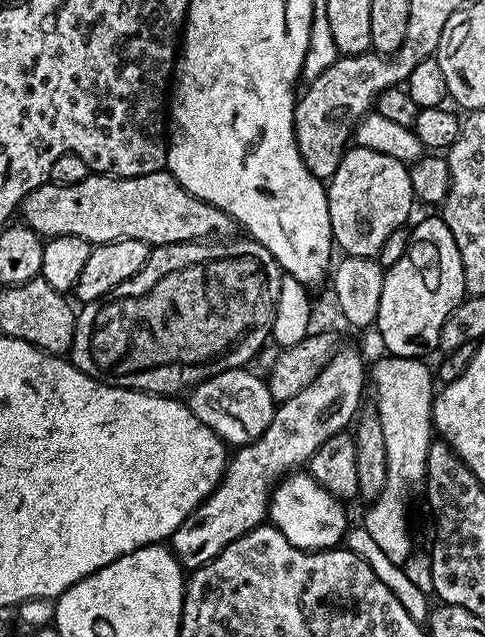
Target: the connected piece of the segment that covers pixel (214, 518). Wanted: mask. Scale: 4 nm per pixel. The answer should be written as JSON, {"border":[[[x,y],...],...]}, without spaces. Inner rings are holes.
{"border":[[[343,349],[336,350],[334,355],[328,361],[320,373],[317,374],[316,379],[308,385],[307,388],[302,389],[301,393],[297,393],[295,397],[290,397],[284,403],[278,404],[273,413],[273,421],[269,421],[269,429],[265,429],[265,433],[261,433],[256,440],[240,446],[238,450],[230,456],[229,463],[232,468],[243,467],[243,475],[231,476],[231,473],[224,474],[223,480],[216,485],[213,493],[207,500],[204,501],[197,509],[193,509],[193,513],[189,513],[189,517],[185,517],[185,521],[181,521],[181,525],[177,525],[177,529],[170,537],[169,546],[171,554],[175,556],[175,560],[183,566],[184,572],[190,573],[199,567],[204,567],[209,561],[213,561],[225,549],[225,545],[229,545],[233,541],[237,541],[237,537],[241,537],[245,533],[249,533],[254,527],[260,526],[268,518],[269,508],[271,505],[271,493],[275,489],[275,484],[283,478],[284,475],[290,475],[296,469],[302,468],[304,465],[310,464],[313,453],[317,453],[317,449],[321,449],[321,445],[325,445],[325,441],[329,441],[329,437],[333,437],[339,431],[347,431],[352,426],[353,420],[360,414],[361,405],[359,402],[363,399],[363,382],[369,379],[369,375],[363,372],[363,359],[355,351],[343,351]]]}

